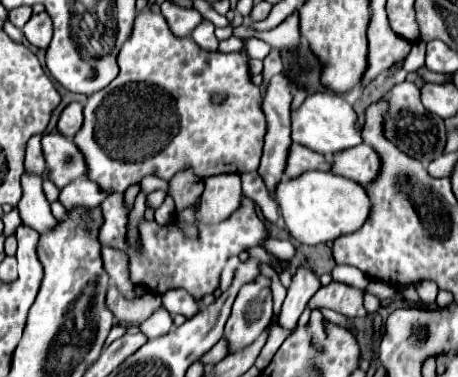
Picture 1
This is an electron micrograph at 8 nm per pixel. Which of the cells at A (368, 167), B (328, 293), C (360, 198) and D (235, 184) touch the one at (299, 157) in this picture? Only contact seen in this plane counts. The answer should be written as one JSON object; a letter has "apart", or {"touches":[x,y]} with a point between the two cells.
{"A":{"touches":[332,163]},"B":"apart","C":{"touches":[306,172]},"D":"apart"}

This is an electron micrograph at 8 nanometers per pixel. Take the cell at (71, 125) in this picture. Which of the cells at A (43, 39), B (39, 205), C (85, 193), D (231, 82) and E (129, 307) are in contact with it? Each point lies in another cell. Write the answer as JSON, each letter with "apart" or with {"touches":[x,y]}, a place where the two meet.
{"A":"apart","B":"apart","C":"apart","D":{"touches":[82,121]},"E":"apart"}

